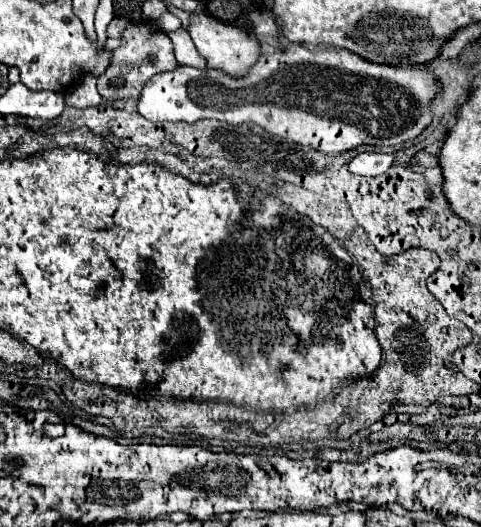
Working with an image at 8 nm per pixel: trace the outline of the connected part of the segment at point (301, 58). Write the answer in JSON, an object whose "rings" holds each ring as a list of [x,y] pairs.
{"rings":[[[285,44],[275,54],[259,58],[245,76],[229,76],[217,68],[197,70],[191,66],[179,66],[173,72],[159,74],[145,84],[137,112],[153,122],[197,122],[203,118],[215,118],[229,124],[255,122],[273,136],[293,140],[335,156],[365,144],[393,146],[419,136],[431,122],[429,104],[435,90],[435,78],[419,68],[393,68],[375,64],[349,50],[309,50],[301,44]]]}

